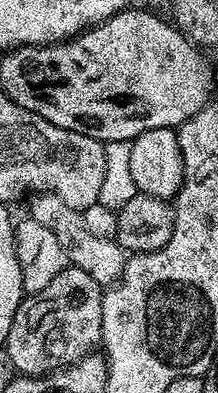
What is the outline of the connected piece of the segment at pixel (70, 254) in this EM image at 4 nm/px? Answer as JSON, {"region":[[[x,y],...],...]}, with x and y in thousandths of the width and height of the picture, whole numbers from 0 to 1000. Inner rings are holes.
{"region":[[[165,491],[124,509],[124,517],[124,545],[156,562],[174,562],[174,573],[211,573],[211,583],[229,583],[229,593],[248,593],[266,623],[284,623],[284,634],[303,634],[303,654],[326,677],[376,684],[376,695],[413,695],[413,705],[431,705],[431,715],[450,715],[463,733],[477,735],[550,712],[569,677],[587,672],[592,641],[573,639],[528,608],[431,603],[431,593],[413,593],[413,583],[394,583],[381,545],[353,529],[303,522],[303,511],[284,511],[284,501]]]}

